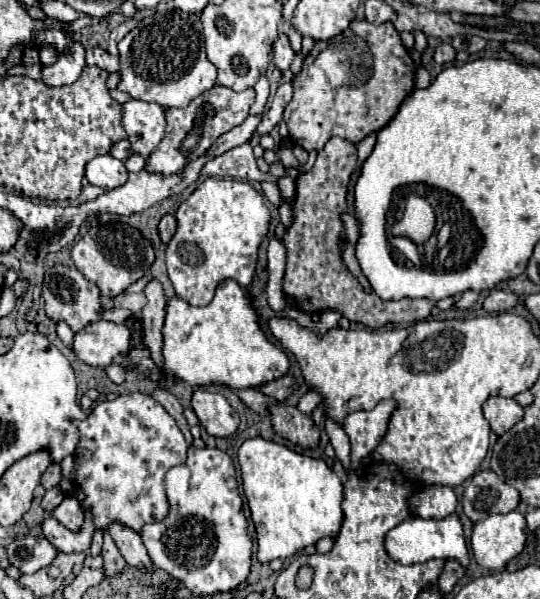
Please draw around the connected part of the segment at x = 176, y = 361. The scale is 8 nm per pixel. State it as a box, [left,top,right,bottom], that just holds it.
[126,279,290,389]

